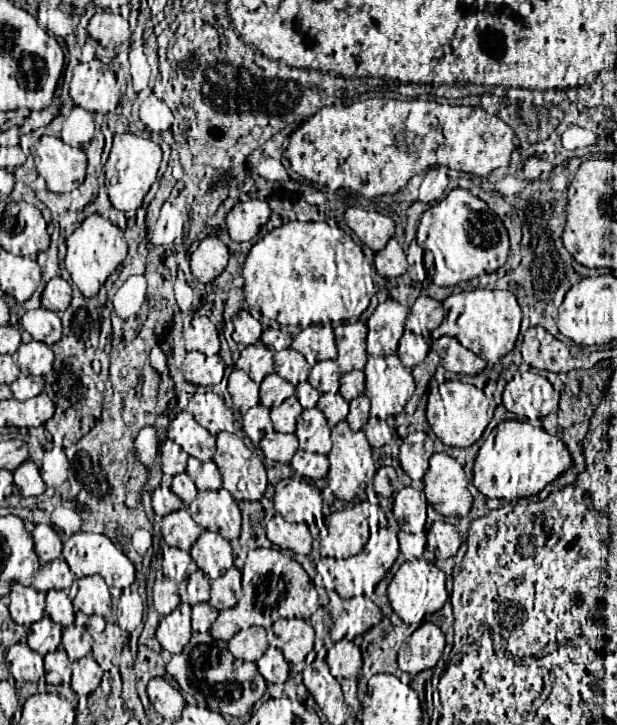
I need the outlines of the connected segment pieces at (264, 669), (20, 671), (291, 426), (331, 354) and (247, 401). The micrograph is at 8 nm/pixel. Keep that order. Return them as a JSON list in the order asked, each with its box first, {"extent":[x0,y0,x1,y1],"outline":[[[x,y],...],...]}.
[{"extent":[256,647,288,683],"outline":[[[268,647],[268,651],[256,661],[256,665],[260,675],[268,683],[284,683],[288,679],[288,661],[276,647]]]},{"extent":[6,643,44,683],"outline":[[[20,643],[12,645],[8,649],[6,663],[8,663],[8,669],[10,669],[12,677],[16,679],[16,683],[38,681],[44,673],[42,657],[36,651],[32,651],[28,645],[20,645]]]},{"extent":[272,397,302,433],"outline":[[[288,397],[280,407],[272,409],[272,423],[278,433],[294,433],[296,423],[302,415],[302,405],[298,403],[298,397]]]},{"extent":[292,325,336,365],"outline":[[[312,325],[306,327],[302,333],[298,333],[292,341],[292,349],[302,353],[310,365],[324,361],[324,359],[336,359],[336,343],[334,343],[334,331],[326,325]]]},{"extent":[228,369,258,413],"outline":[[[234,369],[228,379],[228,393],[232,397],[232,403],[240,409],[240,413],[246,413],[250,407],[258,405],[258,385],[248,379],[248,375],[240,369]]]}]

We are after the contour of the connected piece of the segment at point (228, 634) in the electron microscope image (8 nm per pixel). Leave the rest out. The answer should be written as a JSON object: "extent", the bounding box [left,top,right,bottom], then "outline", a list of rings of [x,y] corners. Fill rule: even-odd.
{"extent":[210,549,320,641],"outline":[[[254,549],[248,553],[242,569],[242,593],[244,595],[236,603],[236,607],[220,611],[218,619],[212,623],[210,633],[214,639],[230,641],[242,629],[248,629],[252,625],[270,627],[280,617],[308,619],[320,607],[318,593],[308,573],[298,561],[292,559],[292,555],[280,549]]]}

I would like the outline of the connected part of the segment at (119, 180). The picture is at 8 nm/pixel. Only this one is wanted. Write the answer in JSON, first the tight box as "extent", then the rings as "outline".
{"extent":[104,133,162,212],"outline":[[[134,133],[114,135],[112,151],[110,151],[110,157],[104,165],[106,189],[108,189],[108,195],[110,195],[110,201],[112,201],[114,208],[128,212],[136,211],[142,205],[144,195],[148,193],[150,185],[156,179],[160,161],[162,161],[162,149],[152,139],[144,139]]]}

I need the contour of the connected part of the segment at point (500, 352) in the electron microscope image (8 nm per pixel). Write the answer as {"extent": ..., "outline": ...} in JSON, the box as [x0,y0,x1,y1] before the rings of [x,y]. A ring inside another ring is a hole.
{"extent":[432,289,522,363],"outline":[[[476,289],[476,291],[454,293],[448,299],[444,299],[444,311],[446,311],[446,317],[444,317],[442,325],[432,331],[432,341],[446,335],[454,337],[466,349],[470,349],[472,353],[476,353],[487,363],[496,363],[508,351],[514,349],[514,343],[516,343],[518,331],[520,331],[522,311],[520,311],[516,297],[510,291]]]}

